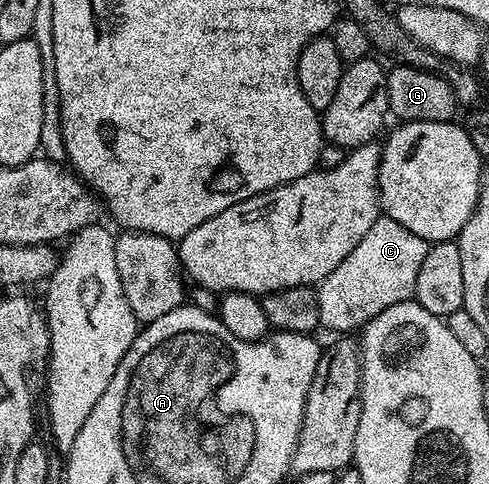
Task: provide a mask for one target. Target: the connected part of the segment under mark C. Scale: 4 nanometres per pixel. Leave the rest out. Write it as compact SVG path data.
M379 216L368 228L364 240L340 260L336 272L332 272L317 287L320 304L320 323L334 332L358 332L384 308L392 304L408 302L414 298L416 276L420 276L420 264L431 248L416 232L408 232L404 224Z

